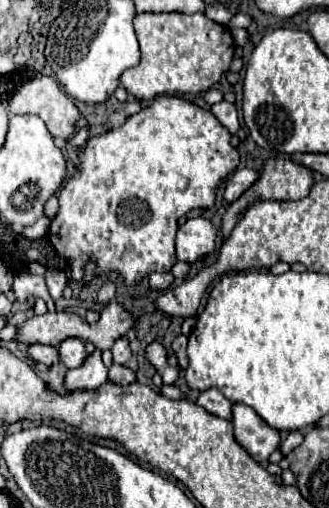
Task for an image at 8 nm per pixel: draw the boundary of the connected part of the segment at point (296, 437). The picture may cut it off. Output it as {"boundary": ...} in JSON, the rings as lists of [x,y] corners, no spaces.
{"boundary":[[[291,431],[291,433],[287,435],[287,439],[281,443],[281,453],[283,453],[283,457],[285,457],[289,451],[293,451],[301,441],[303,441],[303,433],[301,433],[301,431]]]}

